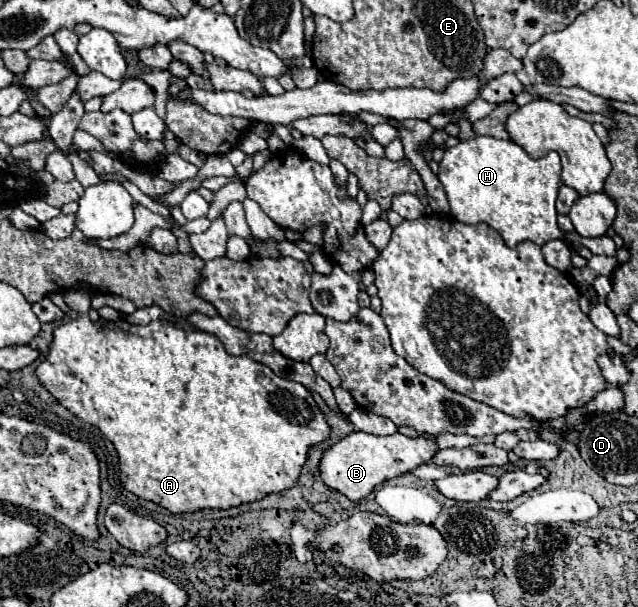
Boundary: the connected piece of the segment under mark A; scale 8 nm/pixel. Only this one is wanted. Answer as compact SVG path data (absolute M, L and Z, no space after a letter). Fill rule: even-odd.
M78 312L78 318L54 328L50 352L48 352L46 360L38 364L36 376L38 376L40 384L64 408L68 408L80 420L96 426L114 444L114 448L118 452L118 460L120 460L122 486L144 500L152 500L158 506L164 506L170 512L194 512L194 510L202 510L202 508L228 510L232 506L260 500L266 494L288 490L298 480L300 468L304 466L306 456L308 456L308 448L330 436L328 422L324 420L322 412L318 410L310 390L306 390L302 384L276 376L268 366L254 362L248 356L230 356L224 350L222 342L208 332L200 332L200 330L186 330L184 332L182 328L176 328L174 324L170 324L166 320L156 320L156 322L150 322L148 326L136 326L136 324L126 322L126 320L90 322L88 312Z

